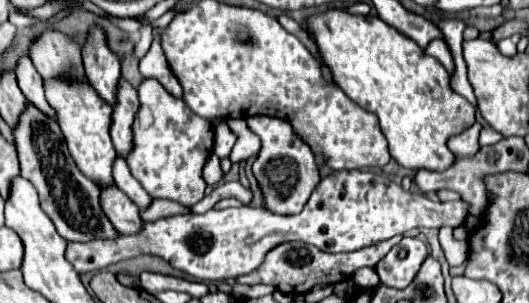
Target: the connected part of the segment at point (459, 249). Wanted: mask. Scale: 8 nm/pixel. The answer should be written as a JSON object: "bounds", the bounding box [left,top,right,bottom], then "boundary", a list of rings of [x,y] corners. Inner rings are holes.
{"bounds":[438,227,468,266],"boundary":[[[451,227],[440,228],[438,239],[440,246],[442,246],[442,252],[444,252],[450,266],[460,266],[460,264],[466,262],[466,258],[468,258],[468,242],[466,240],[456,240],[452,236]]]}

